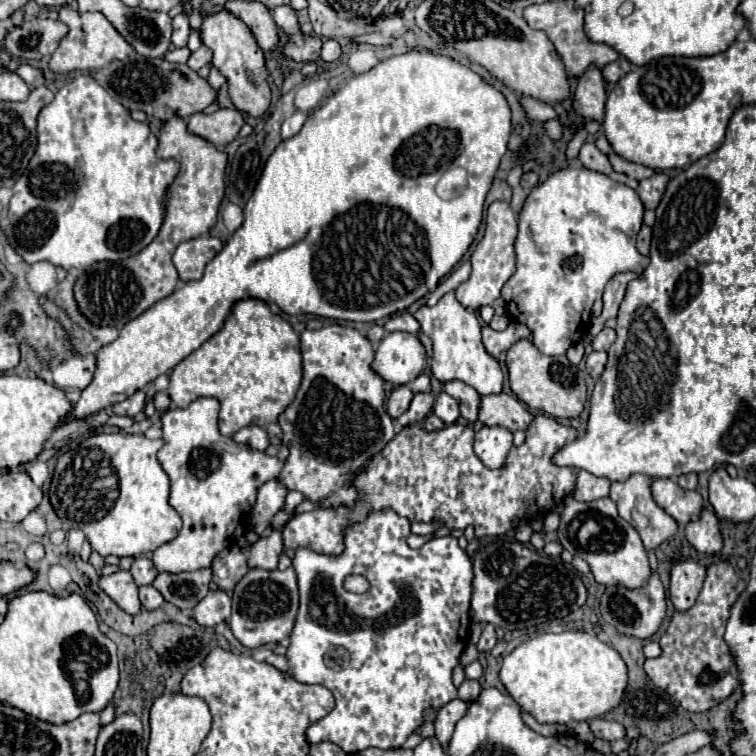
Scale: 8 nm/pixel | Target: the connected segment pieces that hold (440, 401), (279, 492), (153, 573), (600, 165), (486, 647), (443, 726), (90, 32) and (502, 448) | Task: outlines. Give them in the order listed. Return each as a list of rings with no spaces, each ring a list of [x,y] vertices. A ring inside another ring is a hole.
[[[442,392],[438,398],[436,398],[436,404],[434,404],[434,410],[432,410],[444,424],[454,424],[460,420],[460,410],[458,410],[458,404],[452,396],[448,396],[446,392]]]
[[[278,480],[266,482],[258,490],[258,500],[256,500],[256,506],[252,510],[252,530],[256,534],[262,534],[264,528],[270,526],[274,514],[282,508],[284,498],[286,498],[286,492],[284,490],[286,488]]]
[[[136,558],[132,568],[130,568],[134,580],[138,586],[144,586],[144,584],[152,584],[154,578],[158,576],[158,570],[154,568],[152,560],[150,558]]]
[[[586,142],[580,150],[580,162],[584,168],[594,170],[594,172],[602,172],[602,174],[610,174],[612,166],[606,158],[606,154],[602,154],[592,142]]]
[[[484,624],[482,636],[480,636],[480,642],[478,642],[478,652],[490,652],[496,646],[496,642],[498,642],[498,638],[496,638],[494,626],[492,624]]]
[[[452,700],[448,704],[444,704],[440,710],[438,710],[438,716],[436,716],[436,738],[438,742],[442,744],[444,750],[448,750],[448,744],[450,744],[450,738],[452,738],[452,732],[454,732],[454,726],[456,722],[466,714],[468,710],[468,704],[462,702],[462,700]]]
[[[62,6],[58,10],[58,20],[68,26],[68,34],[60,40],[58,48],[52,52],[50,62],[48,62],[48,68],[56,74],[68,74],[74,70],[98,70],[110,64],[112,60],[128,58],[128,54],[134,50],[100,12],[80,14],[78,10],[70,6]]]
[[[482,426],[476,432],[474,452],[486,468],[500,468],[512,448],[512,432],[504,426]]]

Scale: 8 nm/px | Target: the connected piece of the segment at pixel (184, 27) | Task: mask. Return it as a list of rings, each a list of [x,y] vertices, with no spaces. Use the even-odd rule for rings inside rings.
[[[186,14],[176,16],[174,22],[172,22],[172,26],[174,26],[174,32],[172,32],[172,44],[174,44],[176,48],[186,46],[186,42],[188,42],[188,34],[190,34],[188,16],[186,16]]]

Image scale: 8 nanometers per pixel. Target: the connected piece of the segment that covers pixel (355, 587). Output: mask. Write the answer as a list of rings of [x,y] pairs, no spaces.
[[[350,575],[344,581],[344,588],[354,593],[364,593],[368,591],[370,585],[366,578],[361,575]]]

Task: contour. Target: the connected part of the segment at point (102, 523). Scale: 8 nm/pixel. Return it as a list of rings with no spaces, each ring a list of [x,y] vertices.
[[[92,434],[84,438],[78,446],[68,448],[58,456],[52,484],[50,484],[50,504],[58,518],[62,520],[62,528],[78,528],[86,534],[92,550],[100,556],[150,556],[158,546],[176,538],[182,528],[182,520],[178,512],[168,504],[170,480],[168,474],[160,468],[156,458],[162,448],[162,440],[150,440],[144,434]]]

